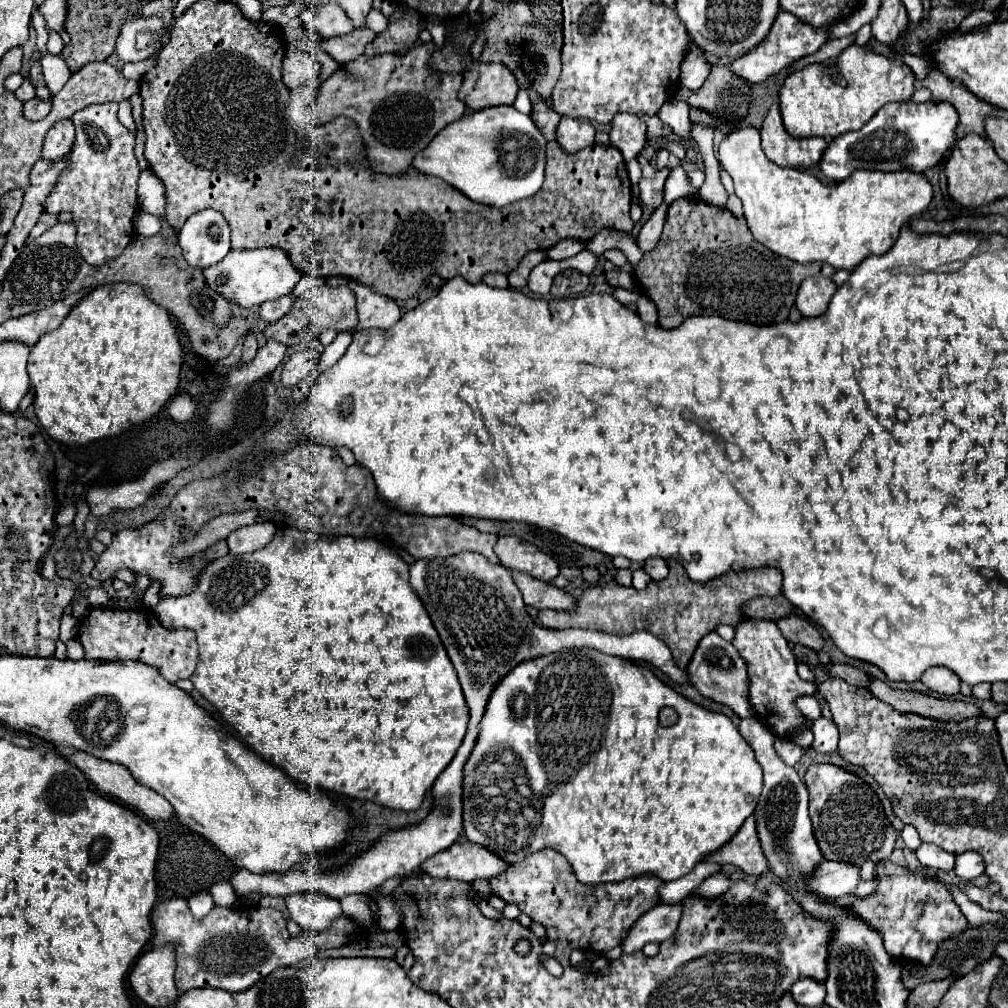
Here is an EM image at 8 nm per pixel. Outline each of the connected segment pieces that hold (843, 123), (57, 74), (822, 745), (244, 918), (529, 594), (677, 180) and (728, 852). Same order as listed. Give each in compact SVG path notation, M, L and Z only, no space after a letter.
M857 43L849 45L837 57L837 67L837 79L829 77L823 63L807 65L785 79L779 91L779 107L783 125L791 137L839 137L847 131L857 131L883 105L891 101L907 101L915 91L915 75L903 61L877 55Z
M49 53L41 57L41 67L43 67L43 77L45 77L45 83L51 91L51 95L57 95L63 89L63 85L67 83L67 79L71 77L69 67L65 65L65 61L59 55L49 55Z
M819 717L813 727L811 727L815 739L811 749L817 753L831 753L837 749L837 741L839 741L839 733L837 733L837 725L825 717Z
M173 897L157 905L153 909L151 921L155 931L153 945L173 943L177 949L175 983L179 993L187 993L195 987L213 987L239 993L253 987L257 981L261 981L279 967L289 967L299 963L301 959L313 957L317 949L343 947L349 939L361 933L355 923L343 915L333 921L333 925L323 933L303 931L299 937L291 937L285 927L283 915L271 907L213 907L213 911L203 921L195 921L183 897Z
M511 571L513 573L513 579L519 587L519 591L523 593L523 601L535 609L557 609L557 611L573 611L577 607L575 599L565 593L563 589L557 589L555 585L551 583L545 583L545 581L539 581L539 579L533 579L525 573L517 573L517 571Z
M675 167L665 183L665 203L673 203L675 199L683 195L693 195L697 189L691 185L691 179L687 177L687 171L683 167Z
M753 815L745 819L741 829L733 835L733 839L729 843L725 843L721 849L709 853L705 857L705 861L713 861L713 863L721 863L721 865L733 863L739 869L743 869L747 875L755 875L755 877L767 873L769 869L767 869L765 857L761 853Z

